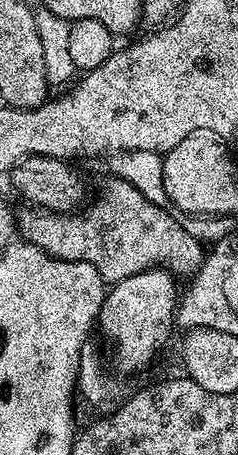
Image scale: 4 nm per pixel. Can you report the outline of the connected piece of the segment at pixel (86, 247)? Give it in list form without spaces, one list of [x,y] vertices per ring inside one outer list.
[[[117,176],[111,179],[102,195],[81,212],[58,214],[41,208],[19,209],[16,226],[21,237],[54,258],[92,264],[107,284],[159,268],[175,276],[197,274],[204,261],[203,243],[191,236],[181,221],[178,223],[168,211],[161,210],[159,203],[148,201],[132,188],[132,184]]]

